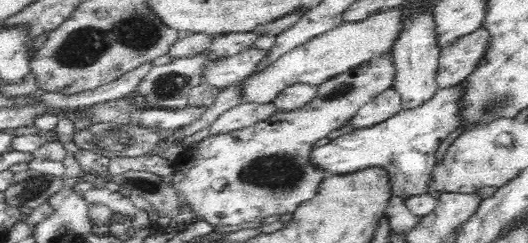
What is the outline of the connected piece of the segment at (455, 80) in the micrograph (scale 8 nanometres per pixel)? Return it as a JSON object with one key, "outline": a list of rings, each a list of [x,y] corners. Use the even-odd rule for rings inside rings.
{"outline":[[[482,27],[447,44],[438,64],[437,88],[443,89],[467,80],[481,65],[492,41],[492,31]]]}

